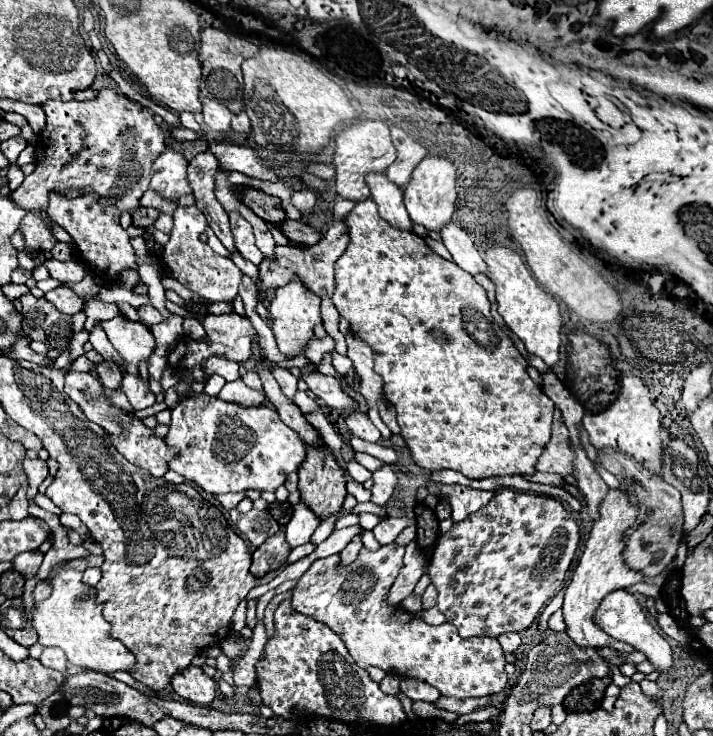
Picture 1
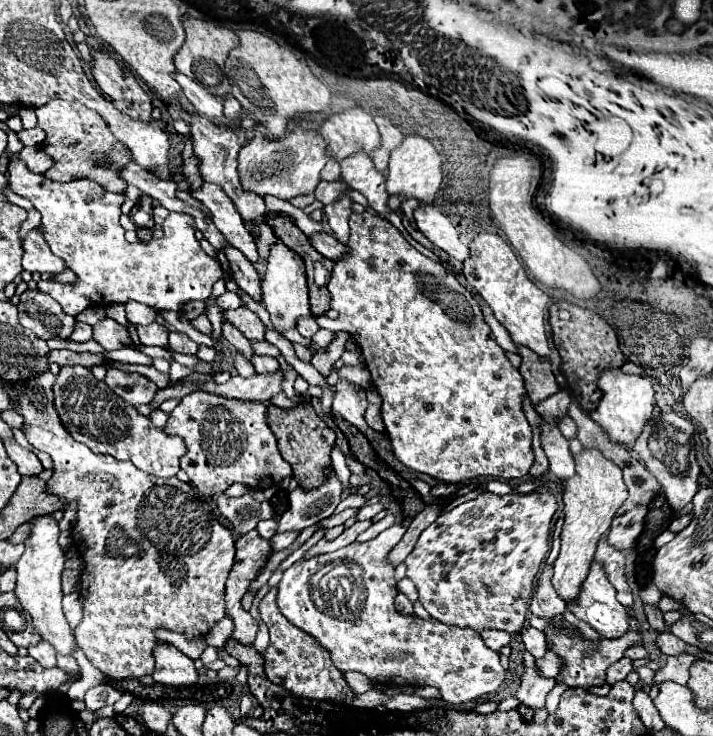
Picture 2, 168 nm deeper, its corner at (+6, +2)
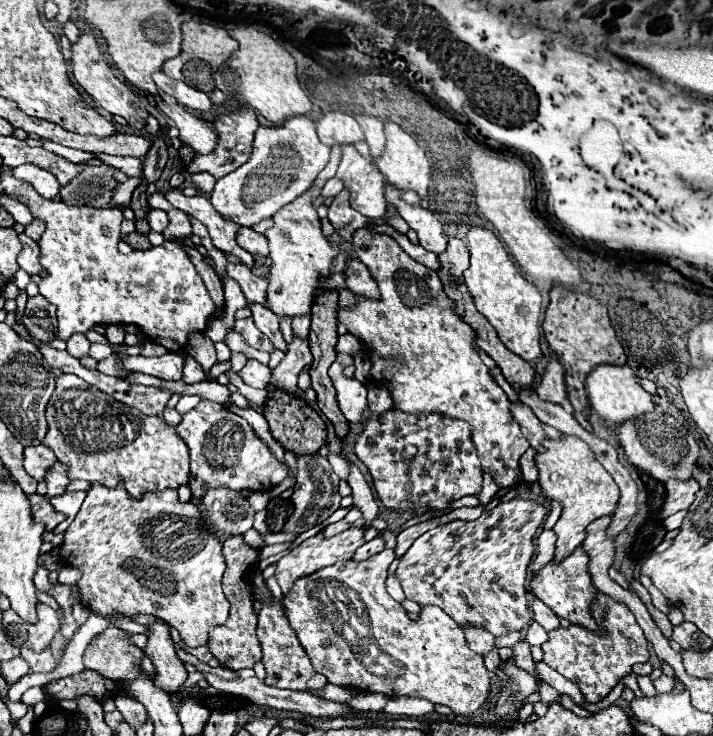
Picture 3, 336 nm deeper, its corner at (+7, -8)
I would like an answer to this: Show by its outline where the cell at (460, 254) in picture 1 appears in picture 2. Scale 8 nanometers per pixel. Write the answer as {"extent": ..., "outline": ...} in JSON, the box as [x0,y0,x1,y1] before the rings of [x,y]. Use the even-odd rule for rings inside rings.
{"extent":[414,207,470,261],"outline":[[[418,207],[414,211],[418,229],[440,249],[452,255],[456,261],[466,261],[470,257],[470,247],[460,241],[458,231],[450,223],[450,219],[440,213],[436,207]]]}

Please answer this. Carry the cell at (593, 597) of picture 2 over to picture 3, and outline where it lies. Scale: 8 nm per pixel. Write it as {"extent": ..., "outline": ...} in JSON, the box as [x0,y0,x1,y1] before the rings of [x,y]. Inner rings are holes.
{"extent":[531,547,599,631],"outline":[[[577,547],[577,551],[567,555],[563,561],[551,559],[541,571],[537,571],[533,575],[531,591],[555,615],[559,615],[559,617],[563,617],[563,619],[567,619],[571,623],[579,623],[583,627],[589,627],[589,631],[599,631],[597,623],[593,621],[591,613],[589,613],[589,605],[595,599],[595,587],[591,583],[591,575],[587,573],[587,563],[589,563],[589,557],[585,555],[583,547]]]}

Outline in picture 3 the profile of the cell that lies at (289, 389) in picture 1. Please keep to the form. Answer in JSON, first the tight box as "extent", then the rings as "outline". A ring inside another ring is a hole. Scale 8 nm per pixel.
{"extent":[237,359,271,389],"outline":[[[247,359],[245,367],[237,373],[241,375],[243,383],[255,387],[255,389],[265,389],[269,385],[269,377],[271,377],[271,369],[255,359]]]}

